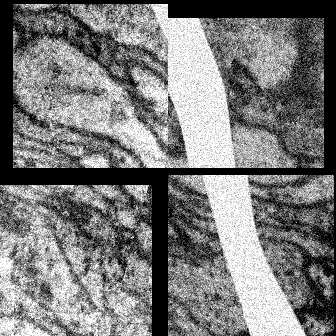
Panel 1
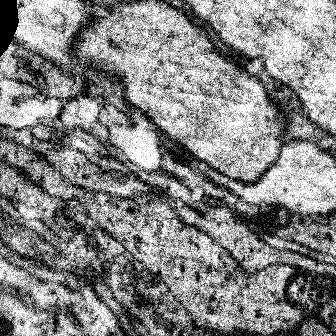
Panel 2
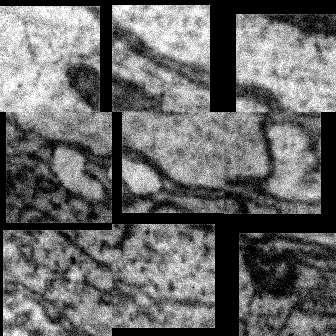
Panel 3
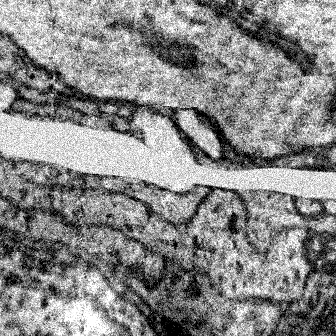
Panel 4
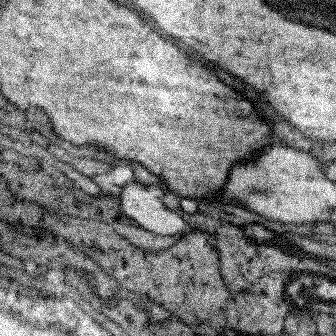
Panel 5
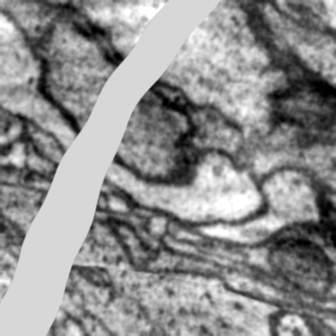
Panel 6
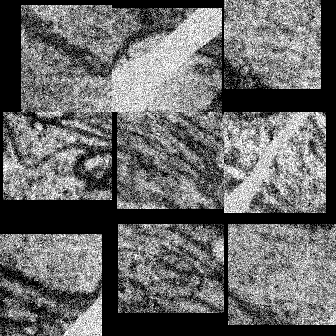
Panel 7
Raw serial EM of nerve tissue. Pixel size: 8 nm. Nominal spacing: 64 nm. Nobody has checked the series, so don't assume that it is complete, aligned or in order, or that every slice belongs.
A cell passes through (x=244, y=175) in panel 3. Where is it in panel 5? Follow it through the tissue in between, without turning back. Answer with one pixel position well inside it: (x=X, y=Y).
(x=102, y=76)

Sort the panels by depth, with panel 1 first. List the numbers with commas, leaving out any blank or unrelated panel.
1, 6, 2, 7, 5, 4, 3

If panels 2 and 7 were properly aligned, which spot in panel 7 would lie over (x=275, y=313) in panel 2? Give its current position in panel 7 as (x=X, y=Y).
(x=65, y=193)

